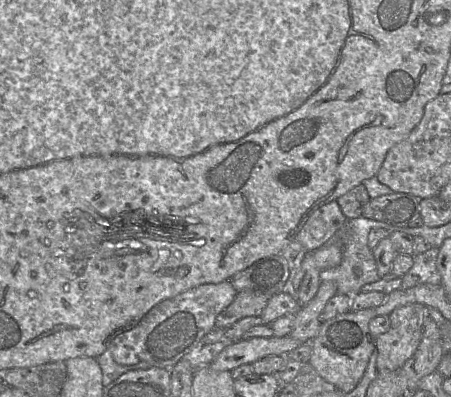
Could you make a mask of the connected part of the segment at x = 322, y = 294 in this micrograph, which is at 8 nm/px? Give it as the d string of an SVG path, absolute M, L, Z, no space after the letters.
M321 281L316 295L307 304L301 305L295 313L294 327L289 336L301 343L310 343L320 330L322 310L327 301L336 294L337 288L334 282Z

